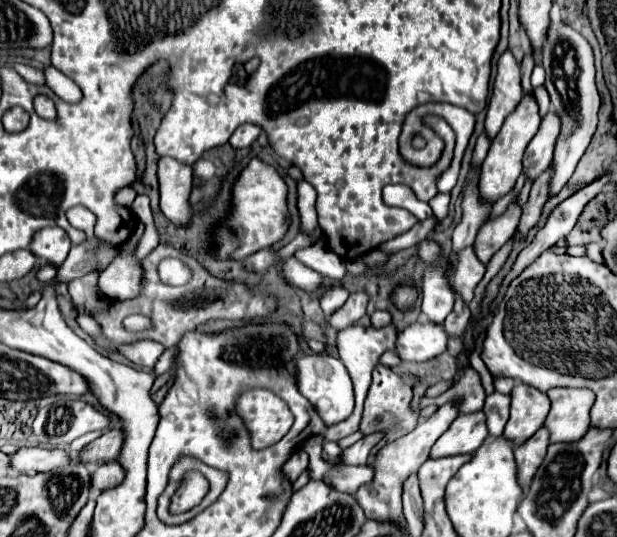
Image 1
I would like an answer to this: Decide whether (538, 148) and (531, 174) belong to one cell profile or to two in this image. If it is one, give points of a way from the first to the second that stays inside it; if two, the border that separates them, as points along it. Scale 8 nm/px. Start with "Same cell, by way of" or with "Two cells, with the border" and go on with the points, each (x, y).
Same cell, by way of (533, 161)

